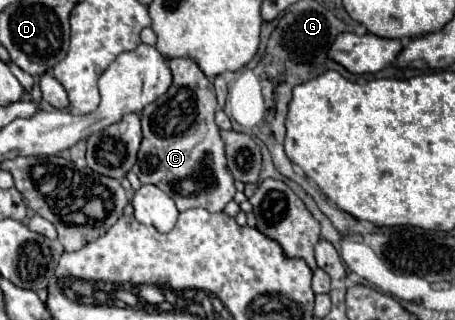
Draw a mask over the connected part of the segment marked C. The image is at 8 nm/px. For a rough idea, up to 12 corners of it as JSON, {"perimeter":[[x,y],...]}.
{"perimeter":[[188,58],[140,112],[134,172],[190,208],[234,198],[214,84]]}

